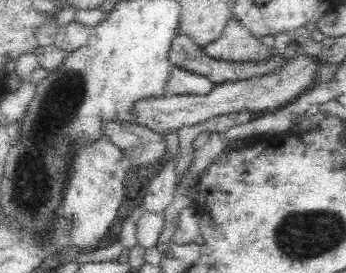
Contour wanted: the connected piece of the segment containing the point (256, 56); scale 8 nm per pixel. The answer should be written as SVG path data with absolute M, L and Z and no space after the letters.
M233 16L226 21L222 35L218 35L211 43L205 45L202 51L214 59L229 59L230 61L258 61L270 57L272 50L266 48L250 30Z

